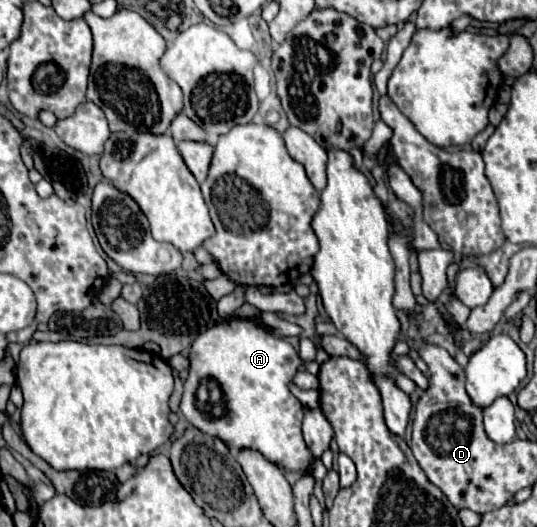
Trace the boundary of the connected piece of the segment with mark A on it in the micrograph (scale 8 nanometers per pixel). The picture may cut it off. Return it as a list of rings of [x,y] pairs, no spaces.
[[[228,318],[198,336],[190,346],[188,358],[188,380],[184,382],[184,396],[180,404],[180,412],[186,416],[188,422],[210,436],[218,436],[232,450],[252,448],[262,452],[270,462],[282,464],[284,468],[302,472],[312,468],[316,480],[322,480],[326,476],[328,470],[322,466],[320,460],[310,462],[310,452],[302,440],[300,426],[304,418],[304,406],[290,392],[290,382],[298,372],[302,360],[284,338],[276,338],[262,322]]]

